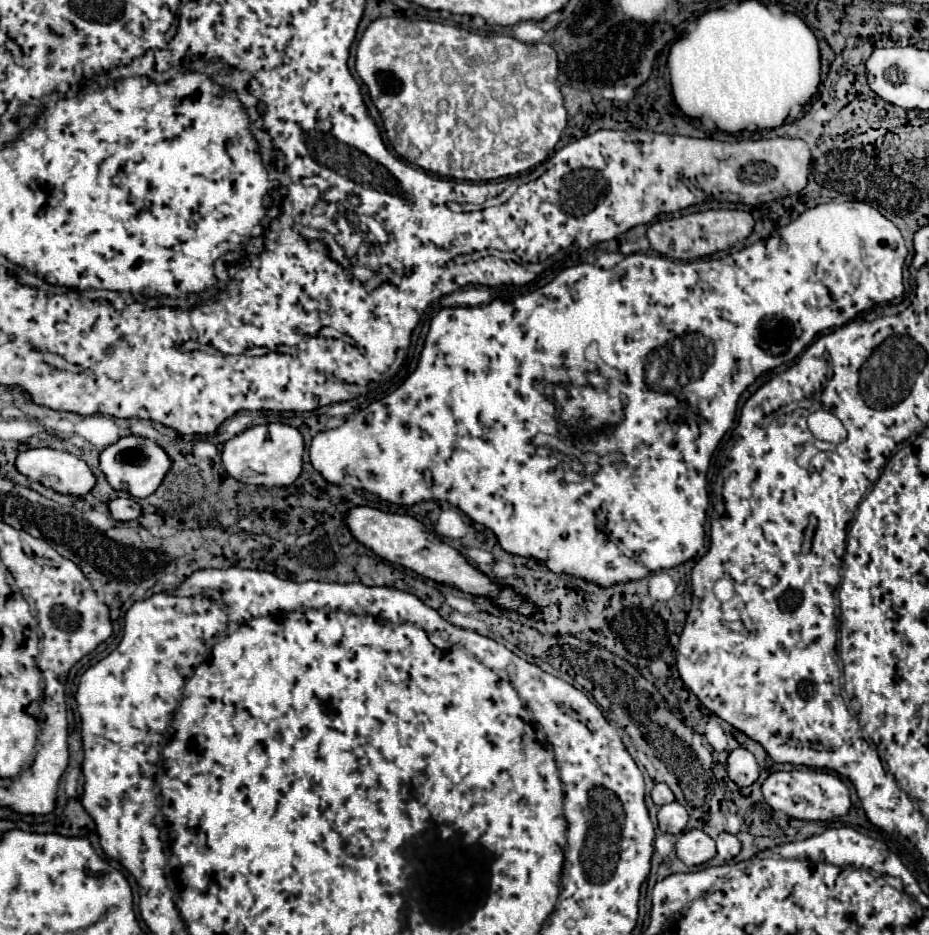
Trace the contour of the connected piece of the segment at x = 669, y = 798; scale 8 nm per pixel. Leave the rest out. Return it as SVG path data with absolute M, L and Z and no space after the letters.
M656 784L656 786L652 788L650 796L652 796L652 800L654 800L656 806L664 806L664 804L674 802L674 794L672 794L672 790L670 790L666 784Z

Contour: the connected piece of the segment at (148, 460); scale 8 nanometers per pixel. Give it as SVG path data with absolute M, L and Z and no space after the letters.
M140 436L120 438L116 444L104 448L104 452L100 454L100 470L106 474L108 482L116 490L130 492L134 498L150 496L160 486L170 466L172 466L172 460L166 454L166 450L160 448L156 442Z

